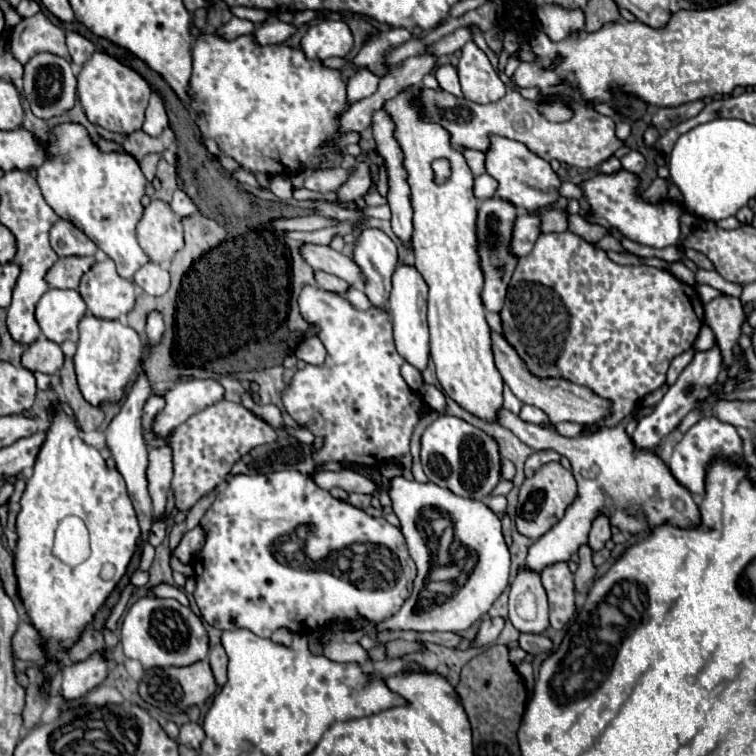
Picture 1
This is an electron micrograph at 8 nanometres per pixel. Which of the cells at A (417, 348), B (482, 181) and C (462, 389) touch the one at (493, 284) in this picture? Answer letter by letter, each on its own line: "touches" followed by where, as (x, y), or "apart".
A: apart
B: touches (486, 198)
C: touches (478, 258)

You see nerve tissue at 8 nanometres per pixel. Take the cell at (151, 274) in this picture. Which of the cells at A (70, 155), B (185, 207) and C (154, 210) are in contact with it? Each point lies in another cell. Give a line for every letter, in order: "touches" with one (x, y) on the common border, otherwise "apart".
A: touches (138, 269)
B: apart
C: touches (156, 262)

